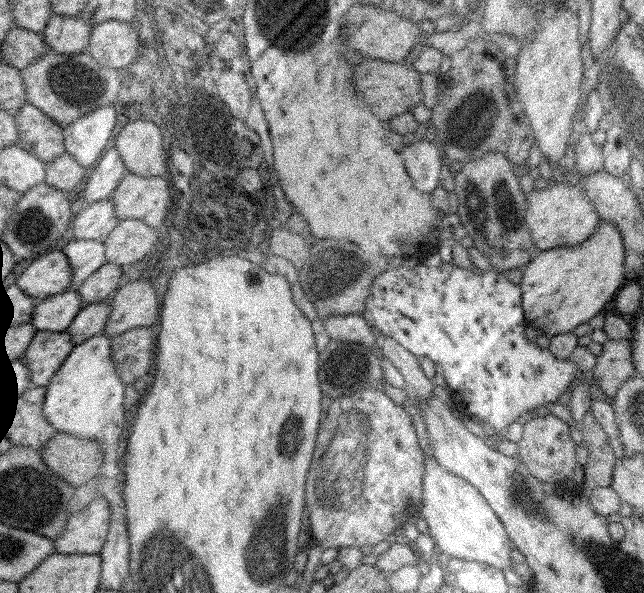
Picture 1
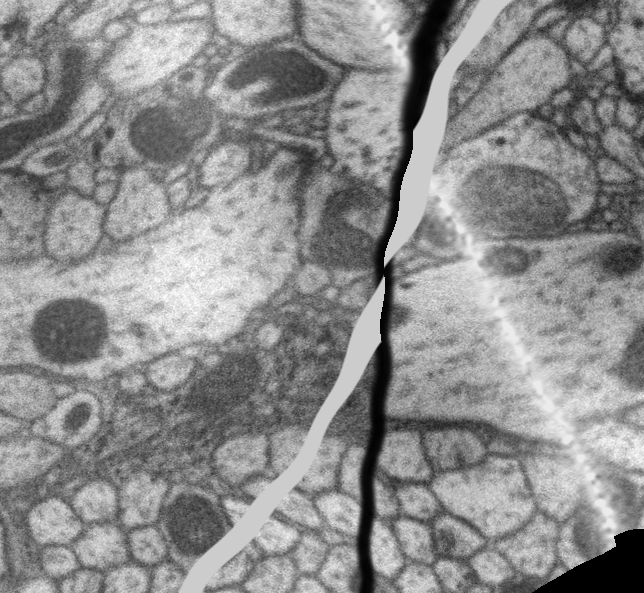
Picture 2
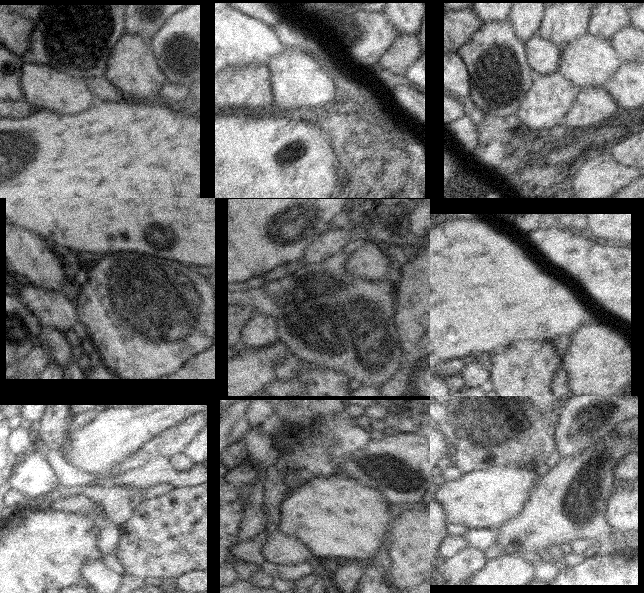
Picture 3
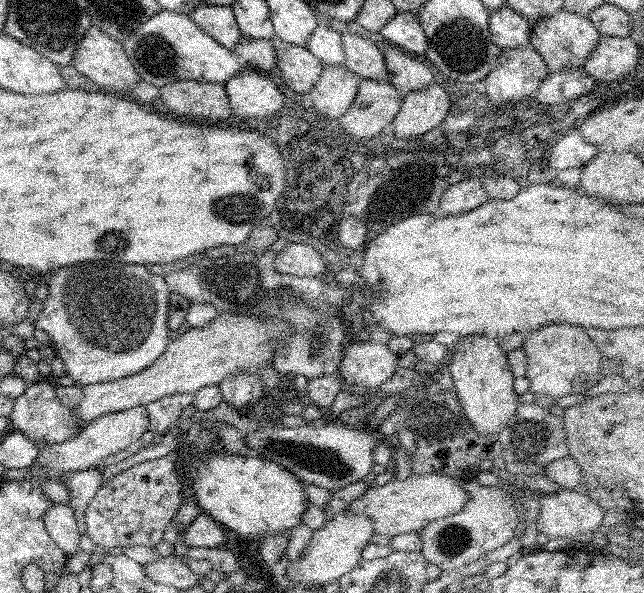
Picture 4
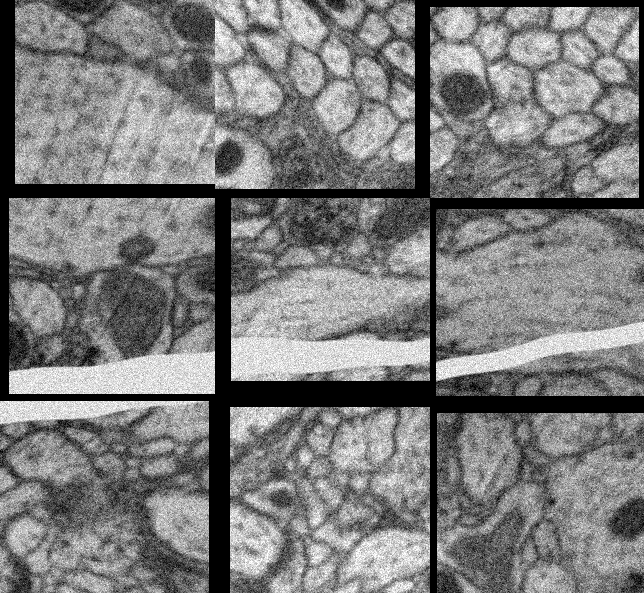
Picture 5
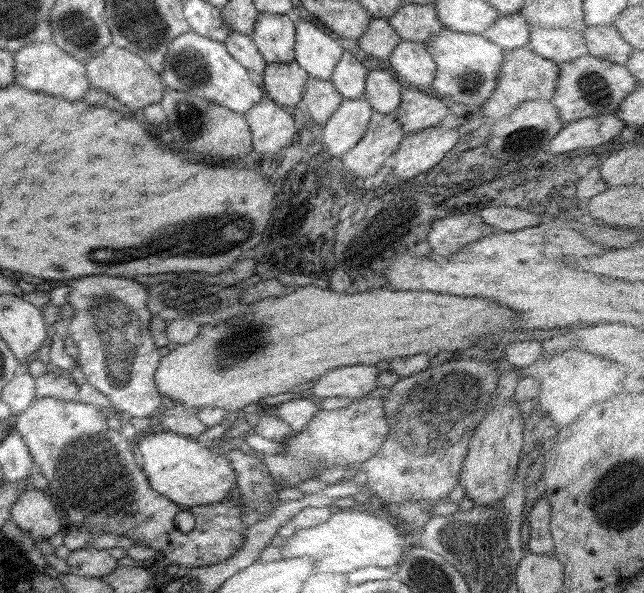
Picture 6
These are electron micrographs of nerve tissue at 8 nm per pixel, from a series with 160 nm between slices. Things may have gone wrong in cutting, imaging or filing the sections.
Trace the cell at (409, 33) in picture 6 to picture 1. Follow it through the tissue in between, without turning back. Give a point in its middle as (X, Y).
(40, 136)

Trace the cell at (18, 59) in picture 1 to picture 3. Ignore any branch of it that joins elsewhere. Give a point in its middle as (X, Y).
(525, 17)

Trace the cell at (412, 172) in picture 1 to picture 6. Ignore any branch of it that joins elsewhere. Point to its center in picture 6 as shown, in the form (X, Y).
(351, 382)

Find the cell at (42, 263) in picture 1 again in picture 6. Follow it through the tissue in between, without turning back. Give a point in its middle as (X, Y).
(317, 55)

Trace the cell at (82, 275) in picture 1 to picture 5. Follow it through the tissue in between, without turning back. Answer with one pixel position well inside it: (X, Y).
(336, 58)

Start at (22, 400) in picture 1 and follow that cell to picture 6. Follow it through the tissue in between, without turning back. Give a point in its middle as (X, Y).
(143, 13)

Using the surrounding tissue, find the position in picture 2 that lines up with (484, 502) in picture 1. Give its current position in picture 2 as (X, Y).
(512, 51)

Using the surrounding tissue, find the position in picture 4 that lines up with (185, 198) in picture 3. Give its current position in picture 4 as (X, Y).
(143, 201)

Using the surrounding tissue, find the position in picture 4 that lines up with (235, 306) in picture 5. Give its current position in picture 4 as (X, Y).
(225, 320)

